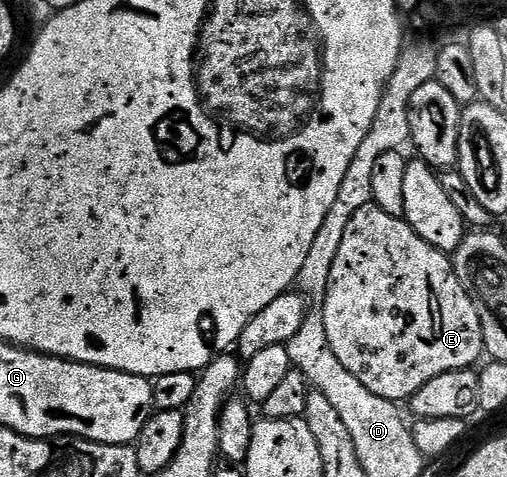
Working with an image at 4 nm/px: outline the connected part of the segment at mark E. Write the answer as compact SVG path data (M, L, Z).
M376 206L359 210L359 214L355 214L355 218L351 218L351 223L347 225L347 230L343 234L343 243L339 246L339 255L335 258L335 266L331 266L331 278L320 314L327 326L327 340L331 342L331 348L335 350L339 362L343 362L343 366L347 366L347 370L355 374L355 378L359 378L359 382L363 382L363 386L367 386L371 394L394 402L412 401L419 386L427 386L427 382L431 382L431 378L439 378L439 374L447 374L451 370L460 368L473 368L476 360L485 352L480 307L471 295L470 289L463 283L462 277L455 271L452 259L435 246L423 242L423 238L415 234L413 227L404 218L387 214Z

